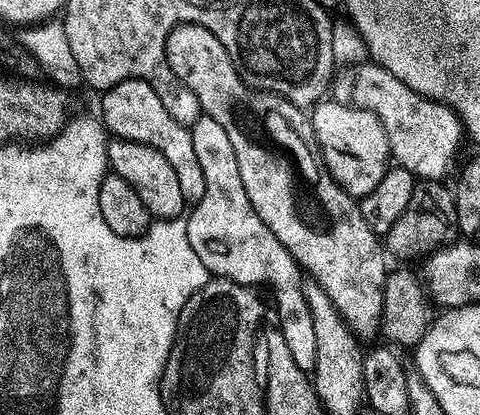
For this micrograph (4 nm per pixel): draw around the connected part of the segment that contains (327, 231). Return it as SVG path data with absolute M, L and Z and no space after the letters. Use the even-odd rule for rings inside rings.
M187 22L177 26L165 41L165 58L169 61L171 72L195 96L201 114L211 116L227 132L231 140L231 148L235 152L235 160L239 163L239 176L243 180L243 188L247 192L247 200L251 200L251 208L275 232L279 244L287 248L287 252L297 261L297 265L312 281L327 292L331 304L341 313L341 319L349 325L349 330L358 339L373 338L382 333L381 317L383 316L383 300L385 299L385 266L386 251L378 235L367 228L367 220L363 220L358 199L354 198L339 185L329 173L321 177L321 186L317 188L317 180L311 180L299 158L305 158L313 150L301 150L299 146L287 146L277 140L263 118L257 116L257 108L277 108L286 106L289 101L278 94L266 94L264 90L255 90L244 82L237 74L237 63L231 60L229 50L219 44L219 40L207 28Z

